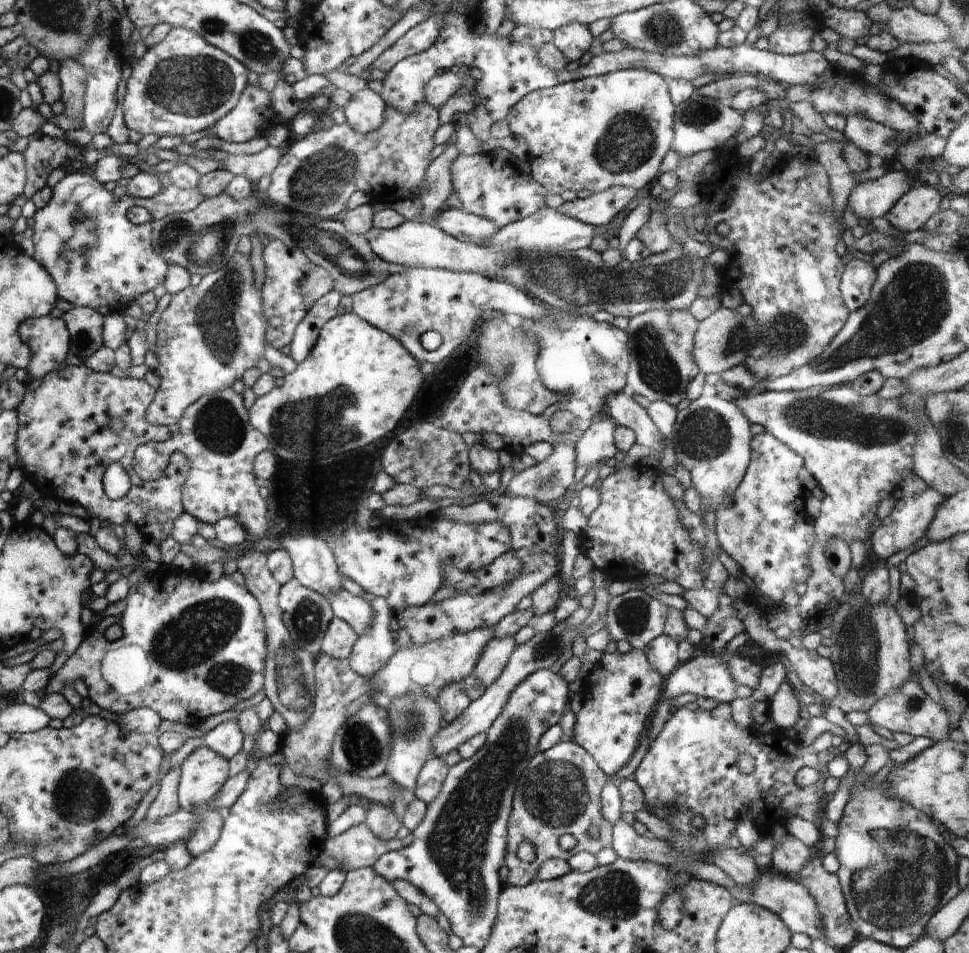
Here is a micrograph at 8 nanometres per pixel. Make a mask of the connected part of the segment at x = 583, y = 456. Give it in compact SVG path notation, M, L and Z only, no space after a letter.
M609 416L591 426L575 443L575 462L578 467L588 466L590 469L604 463L612 463L616 446L614 444L615 423Z

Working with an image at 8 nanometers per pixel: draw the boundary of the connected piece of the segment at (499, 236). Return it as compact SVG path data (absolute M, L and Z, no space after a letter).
M544 206L534 214L519 219L498 229L496 236L488 246L478 246L472 242L460 241L435 228L430 223L405 221L401 226L392 229L370 228L365 237L376 256L389 264L400 264L405 267L425 267L446 269L459 272L478 272L490 279L500 278L500 268L518 254L541 254L545 251L579 250L589 248L595 235L604 233L602 226L592 226L562 214L560 210Z

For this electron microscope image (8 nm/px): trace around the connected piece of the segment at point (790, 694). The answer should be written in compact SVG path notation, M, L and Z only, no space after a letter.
M787 681L776 690L776 694L767 701L770 706L770 718L779 730L793 728L799 718L799 710L802 704L796 698L796 684Z

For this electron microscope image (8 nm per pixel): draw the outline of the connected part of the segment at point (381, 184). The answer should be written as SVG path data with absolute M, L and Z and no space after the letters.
M425 101L422 104L416 104L418 108L410 114L402 114L402 112L398 112L398 110L394 110L392 106L386 106L386 112L384 112L384 122L382 122L382 126L378 126L378 130L372 130L369 134L359 134L356 130L350 128L350 126L339 117L339 115L335 112L335 116L337 119L334 124L328 128L314 128L309 134L306 134L304 137L298 137L292 144L290 144L289 148L286 148L286 154L280 156L280 162L278 162L278 166L274 168L272 173L272 184L270 184L270 188L266 193L266 197L272 202L276 202L276 204L282 204L284 208L287 210L296 210L297 212L304 212L304 214L311 215L312 217L333 219L340 218L346 209L346 204L348 203L348 198L358 192L364 192L366 196L372 201L376 201L378 203L390 204L392 201L398 200L414 200L414 198L418 198L422 196L422 186L424 186L424 178L426 178L426 170L429 168L431 162L433 161L431 158L431 152L434 148L434 134L436 130L441 126L439 122L439 112L434 108L434 106L430 106L430 104Z

